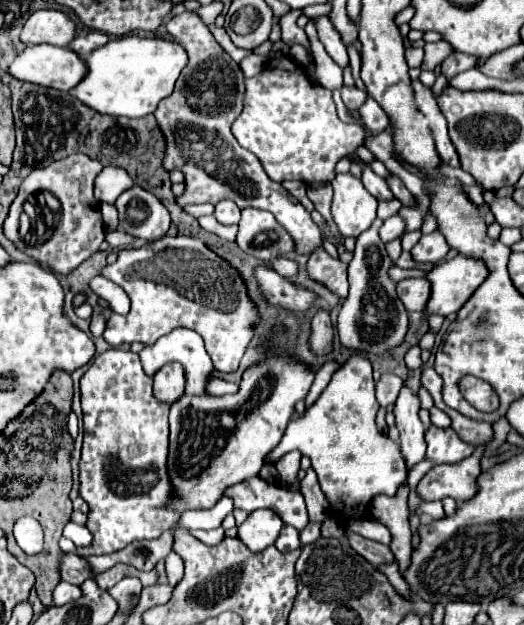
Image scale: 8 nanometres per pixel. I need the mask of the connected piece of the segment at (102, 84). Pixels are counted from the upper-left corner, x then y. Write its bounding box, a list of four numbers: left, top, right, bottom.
[70,36,188,118]

